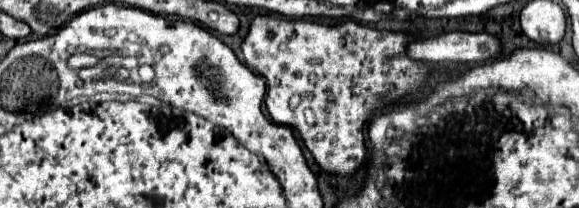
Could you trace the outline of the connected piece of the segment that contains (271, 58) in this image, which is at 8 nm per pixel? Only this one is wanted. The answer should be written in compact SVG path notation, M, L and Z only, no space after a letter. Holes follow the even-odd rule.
M256 16L256 18L252 20L252 24L250 24L248 36L246 36L244 42L242 42L242 54L244 54L246 66L266 78L266 108L268 108L272 120L274 120L276 124L284 124L284 126L290 126L290 128L298 130L300 136L302 136L302 140L304 140L304 146L312 152L314 160L316 160L326 172L350 176L350 174L354 174L354 172L362 166L362 162L366 160L364 132L362 132L362 128L364 128L364 124L370 120L370 116L376 114L376 112L382 112L382 110L386 110L386 108L396 106L402 96L406 96L406 94L410 94L410 92L416 92L416 90L422 86L422 82L426 80L426 76L428 76L428 66L426 66L424 62L412 62L412 60L406 56L406 46L408 46L408 42L410 42L410 38L408 38L406 34L402 34L402 32L380 32L380 30L372 30L372 28L368 28L368 26L356 24L356 22L352 22L352 20L342 22L342 24L338 24L338 26L328 26L328 24L320 24L320 22L312 22L312 20L286 20L286 18L278 18L278 16ZM320 88L326 90L326 92L324 92L326 96L322 96ZM308 112L312 112L312 116L314 116L312 120L308 118Z

